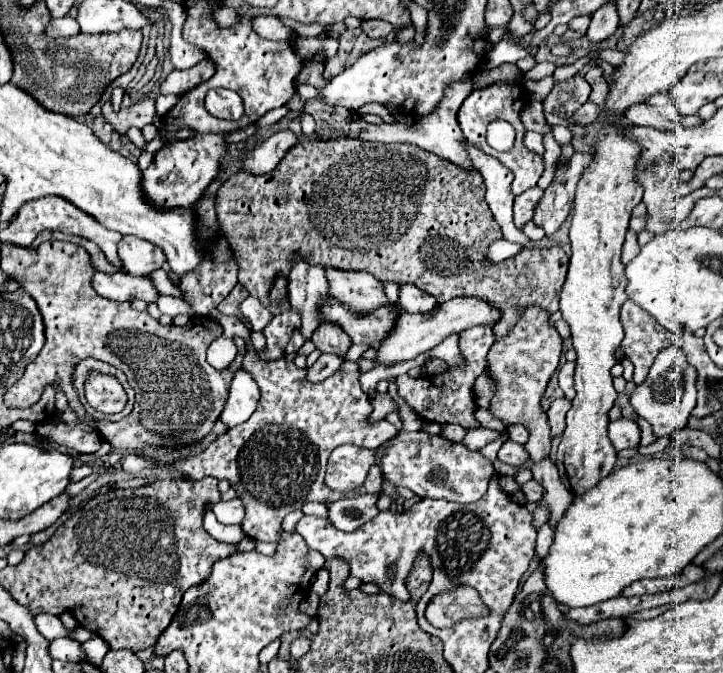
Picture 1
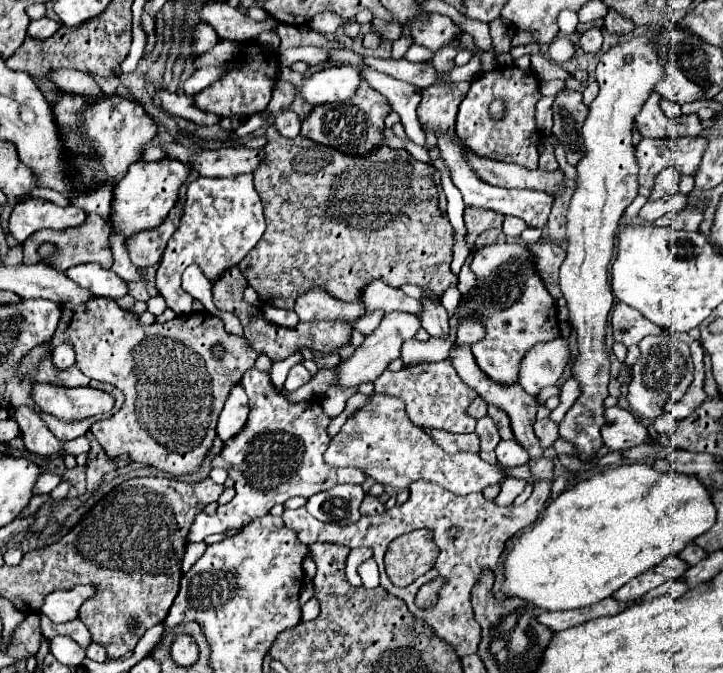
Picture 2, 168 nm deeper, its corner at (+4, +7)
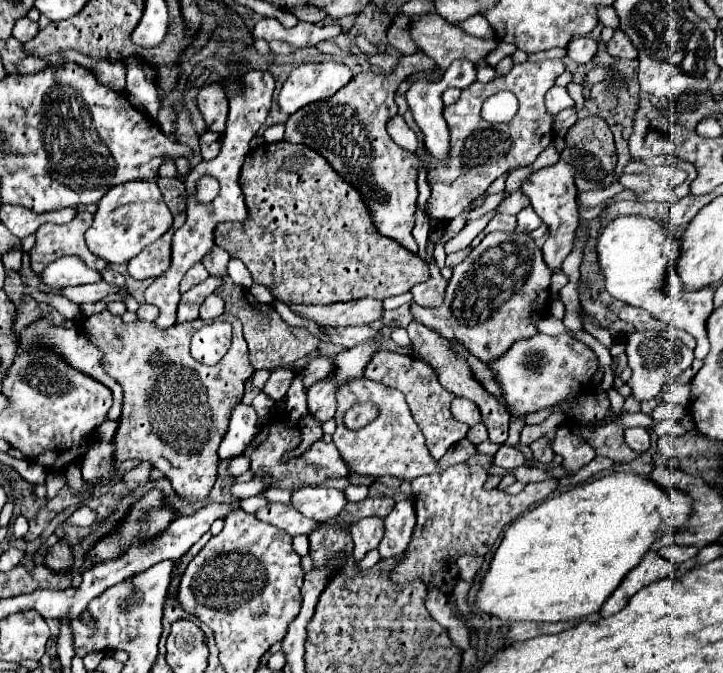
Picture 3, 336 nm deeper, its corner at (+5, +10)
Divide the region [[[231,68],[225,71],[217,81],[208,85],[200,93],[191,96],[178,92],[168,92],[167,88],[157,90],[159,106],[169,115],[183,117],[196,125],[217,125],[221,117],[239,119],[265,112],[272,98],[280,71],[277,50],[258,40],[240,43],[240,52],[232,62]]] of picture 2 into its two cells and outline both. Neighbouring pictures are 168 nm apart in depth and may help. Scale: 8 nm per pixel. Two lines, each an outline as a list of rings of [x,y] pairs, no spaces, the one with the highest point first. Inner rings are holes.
[[[258,40],[240,43],[240,52],[232,62],[231,68],[225,71],[217,81],[208,85],[200,93],[193,96],[194,105],[201,111],[215,113],[221,117],[239,119],[265,112],[272,98],[272,91],[276,87],[280,71],[277,50]]]
[[[167,88],[157,90],[158,101],[162,100],[162,103],[159,102],[159,106],[167,112],[169,115],[175,115],[177,117],[183,117],[188,121],[196,125],[217,125],[221,116],[216,115],[215,113],[209,113],[206,111],[201,111],[197,109],[194,105],[193,96],[178,93],[178,92],[168,92]]]

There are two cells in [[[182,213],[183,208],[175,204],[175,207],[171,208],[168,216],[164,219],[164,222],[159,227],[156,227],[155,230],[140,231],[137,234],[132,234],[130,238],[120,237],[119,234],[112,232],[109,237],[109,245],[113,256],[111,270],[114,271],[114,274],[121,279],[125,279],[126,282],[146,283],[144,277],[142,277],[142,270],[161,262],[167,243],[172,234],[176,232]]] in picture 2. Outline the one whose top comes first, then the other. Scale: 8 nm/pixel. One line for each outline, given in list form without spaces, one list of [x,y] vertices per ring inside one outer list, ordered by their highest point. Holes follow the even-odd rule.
[[[175,204],[174,208],[155,230],[144,230],[125,238],[125,248],[135,267],[147,269],[161,262],[167,243],[176,232],[183,208]]]
[[[112,232],[109,237],[110,250],[113,256],[113,264],[111,270],[119,278],[128,281],[136,281],[140,283],[146,283],[144,277],[142,277],[142,270],[139,267],[135,267],[128,255],[125,248],[125,238],[120,237],[119,234]]]

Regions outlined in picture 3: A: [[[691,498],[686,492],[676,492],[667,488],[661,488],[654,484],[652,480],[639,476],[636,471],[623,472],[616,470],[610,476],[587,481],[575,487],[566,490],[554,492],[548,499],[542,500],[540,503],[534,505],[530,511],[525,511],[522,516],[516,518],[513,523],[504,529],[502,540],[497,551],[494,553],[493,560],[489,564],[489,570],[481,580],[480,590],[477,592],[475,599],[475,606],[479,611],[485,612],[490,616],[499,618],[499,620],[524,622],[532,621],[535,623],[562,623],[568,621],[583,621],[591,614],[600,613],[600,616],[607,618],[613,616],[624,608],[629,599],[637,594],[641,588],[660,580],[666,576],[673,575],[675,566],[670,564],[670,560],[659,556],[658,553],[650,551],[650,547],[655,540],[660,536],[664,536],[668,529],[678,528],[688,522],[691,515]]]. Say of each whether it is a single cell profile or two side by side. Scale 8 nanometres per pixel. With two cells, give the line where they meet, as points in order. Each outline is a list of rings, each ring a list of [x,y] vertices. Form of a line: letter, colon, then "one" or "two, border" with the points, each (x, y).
A: two, border (650, 551), (622, 578), (603, 602), (599, 610), (600, 612)

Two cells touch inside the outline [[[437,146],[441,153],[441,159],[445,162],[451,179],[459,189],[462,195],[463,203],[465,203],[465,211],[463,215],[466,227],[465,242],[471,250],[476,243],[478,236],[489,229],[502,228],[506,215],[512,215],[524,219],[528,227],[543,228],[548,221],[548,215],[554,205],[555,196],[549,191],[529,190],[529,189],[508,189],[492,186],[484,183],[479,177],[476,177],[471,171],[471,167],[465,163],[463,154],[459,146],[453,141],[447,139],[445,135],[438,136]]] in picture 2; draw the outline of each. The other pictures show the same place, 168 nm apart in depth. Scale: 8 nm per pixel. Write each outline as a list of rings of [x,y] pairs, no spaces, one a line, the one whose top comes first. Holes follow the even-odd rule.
[[[440,135],[438,136],[437,146],[441,153],[441,159],[451,172],[454,185],[459,189],[459,194],[462,195],[465,207],[491,209],[491,211],[503,213],[505,216],[520,217],[520,219],[524,219],[528,227],[543,228],[547,224],[548,215],[550,215],[555,200],[555,196],[552,196],[549,191],[508,189],[484,183],[479,177],[476,177],[476,174],[471,171],[471,167],[465,163],[461,149],[453,141],[447,139],[445,135]]]
[[[465,207],[463,219],[466,227],[465,242],[471,250],[478,236],[489,229],[502,228],[505,215],[491,209]]]

